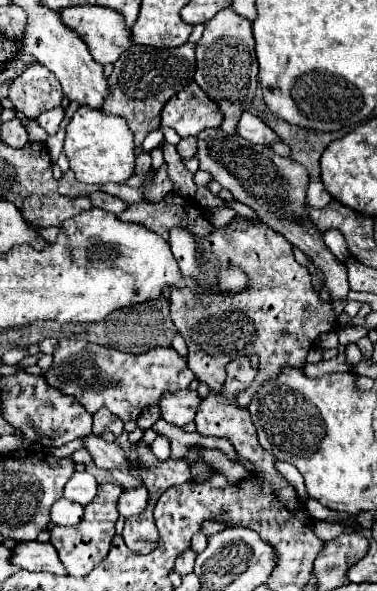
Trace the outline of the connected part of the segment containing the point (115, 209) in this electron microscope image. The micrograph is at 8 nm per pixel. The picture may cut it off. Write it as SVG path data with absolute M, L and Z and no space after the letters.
M93 191L93 193L89 195L89 199L91 199L93 207L111 211L111 213L115 213L115 215L121 215L121 211L127 209L127 203L125 203L123 199L113 197L113 195L109 195L109 193L103 193L103 191Z

